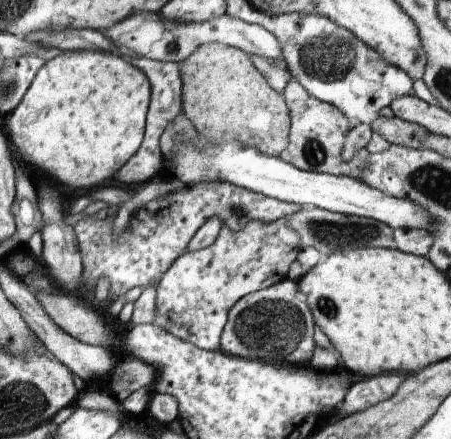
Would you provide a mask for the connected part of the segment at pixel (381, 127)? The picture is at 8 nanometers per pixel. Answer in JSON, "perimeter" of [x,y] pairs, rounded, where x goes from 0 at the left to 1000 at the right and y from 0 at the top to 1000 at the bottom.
{"perimeter":[[[840,264],[825,278],[823,292],[827,301],[838,301],[838,308],[849,310],[865,326],[925,339],[936,337],[940,319],[956,305],[931,282],[914,280],[885,267],[863,271]]]}

